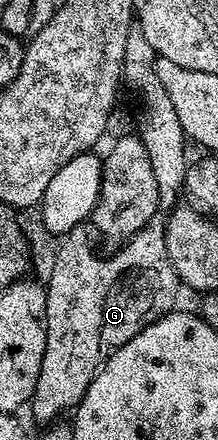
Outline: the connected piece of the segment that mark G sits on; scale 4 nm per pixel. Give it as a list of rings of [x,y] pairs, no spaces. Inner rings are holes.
[[[132,19],[125,42],[123,79],[126,85],[139,91],[144,104],[139,137],[149,152],[154,180],[157,181],[157,212],[141,232],[128,238],[116,249],[119,251],[108,258],[102,258],[95,251],[101,235],[89,220],[69,228],[69,232],[58,239],[59,251],[55,254],[51,275],[45,279],[47,335],[44,358],[35,393],[29,403],[32,416],[42,424],[62,419],[66,410],[67,413],[74,411],[95,373],[107,361],[107,355],[124,346],[144,326],[171,313],[178,303],[175,301],[179,298],[181,283],[165,248],[165,232],[168,217],[178,205],[186,185],[187,168],[191,162],[185,150],[186,134],[168,92],[157,77],[156,57],[141,22]]]

